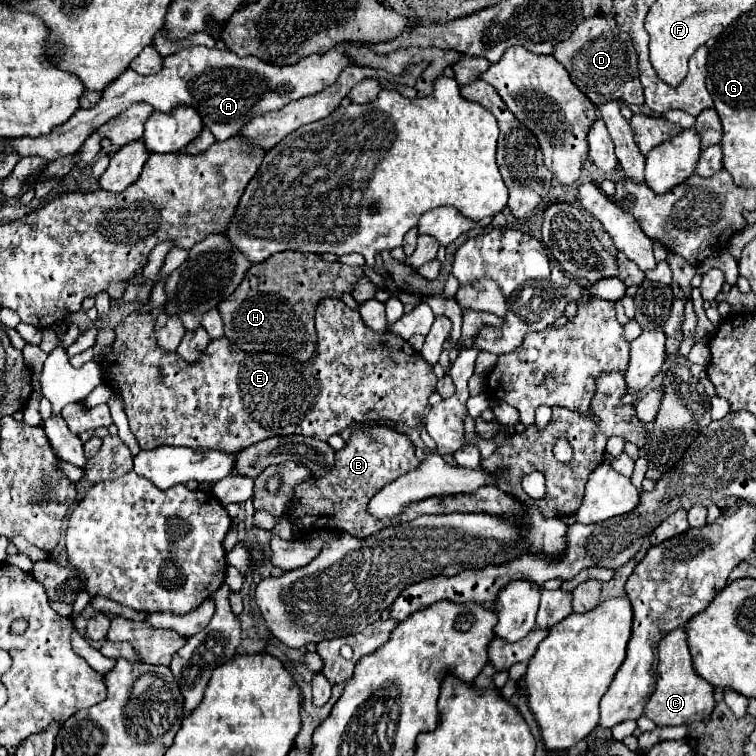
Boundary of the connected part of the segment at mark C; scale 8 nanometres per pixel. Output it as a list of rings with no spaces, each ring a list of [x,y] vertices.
[[[677,627],[669,635],[665,635],[657,647],[659,651],[659,665],[657,665],[657,687],[655,693],[649,697],[643,715],[649,717],[659,727],[673,727],[673,725],[687,725],[693,721],[701,721],[709,717],[715,701],[713,701],[713,685],[701,679],[691,663],[685,627]]]

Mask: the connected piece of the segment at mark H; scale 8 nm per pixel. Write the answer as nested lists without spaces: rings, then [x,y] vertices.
[[[283,251],[265,259],[265,263],[253,265],[237,291],[219,305],[219,315],[223,317],[225,337],[243,351],[267,351],[275,355],[289,355],[297,361],[309,361],[315,355],[317,331],[315,331],[315,307],[325,297],[341,297],[343,293],[353,293],[357,281],[363,277],[361,267],[351,267],[343,263],[329,263],[321,255],[315,253],[299,253],[299,251]]]

